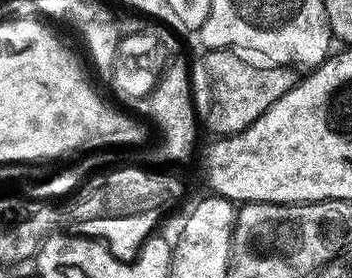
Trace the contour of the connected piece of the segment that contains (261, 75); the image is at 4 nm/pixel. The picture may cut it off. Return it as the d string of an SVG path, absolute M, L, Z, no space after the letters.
M203 50L202 76L196 79L196 111L201 122L211 131L211 136L225 137L240 133L252 121L256 121L288 93L296 82L296 71L293 67L265 65L257 67L249 63L237 50L224 51Z

